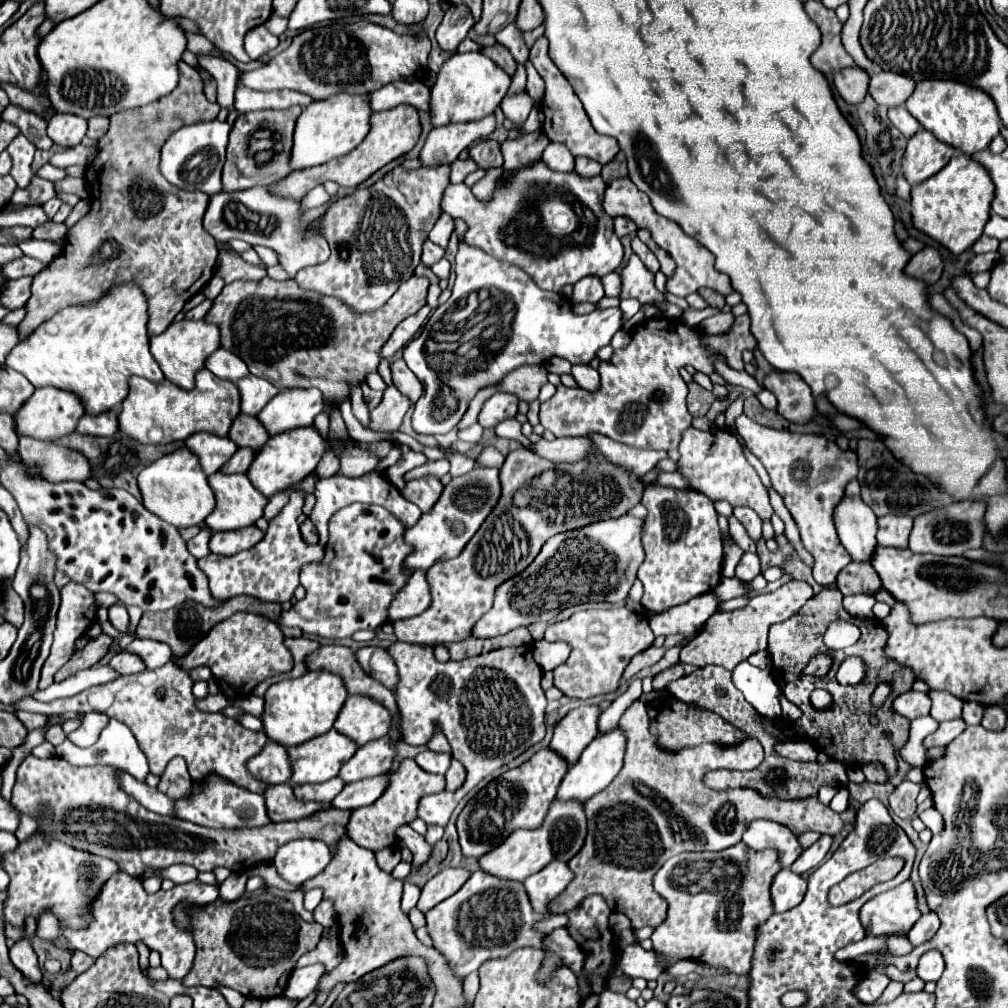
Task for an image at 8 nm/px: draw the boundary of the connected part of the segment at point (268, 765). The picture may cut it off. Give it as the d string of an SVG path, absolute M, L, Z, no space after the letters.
M267 742L265 748L247 760L247 770L253 778L259 778L265 784L285 784L291 778L291 766L287 760L285 746Z

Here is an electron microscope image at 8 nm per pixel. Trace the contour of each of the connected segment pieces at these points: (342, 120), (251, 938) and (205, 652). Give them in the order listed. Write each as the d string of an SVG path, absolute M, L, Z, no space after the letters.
M335 94L325 100L311 102L297 118L289 166L293 170L305 170L305 168L319 166L319 164L325 164L333 158L349 154L367 136L369 116L371 116L371 110L369 110L365 94L359 94L359 96Z
M271 894L235 902L217 898L211 906L203 906L203 910L175 910L175 922L191 930L197 946L193 966L183 978L187 988L225 984L253 998L279 996L299 956L315 950L323 932L321 924L305 922L289 900Z
M239 612L231 618L215 624L211 632L203 638L203 642L195 644L195 648L181 660L175 660L183 666L209 666L213 678L219 684L221 694L237 702L253 692L253 688L265 678L287 674L293 668L293 656L285 646L285 636L275 622L259 618L251 612Z

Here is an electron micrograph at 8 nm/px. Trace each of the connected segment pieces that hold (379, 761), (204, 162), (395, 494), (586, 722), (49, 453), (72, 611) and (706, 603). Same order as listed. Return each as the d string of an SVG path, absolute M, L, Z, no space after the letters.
M387 736L369 742L367 746L361 746L339 770L339 776L343 776L343 782L359 782L363 778L373 778L379 774L387 774L391 768L395 756L395 748L391 742L387 742Z
M221 120L201 122L183 126L177 132L169 136L169 140L163 144L161 150L161 174L177 188L189 188L189 190L201 190L205 194L217 194L221 190L221 168L225 162L225 148L227 148L227 136L231 126Z
M377 470L367 472L367 474L359 476L359 478L347 478L347 476L343 476L343 474L335 474L335 476L331 476L331 478L319 478L319 480L317 480L317 486L315 486L315 496L317 496L317 504L315 504L309 520L315 524L315 528L317 528L317 532L319 532L319 544L321 544L323 548L325 548L325 544L327 544L327 522L329 522L329 518L331 518L339 508L345 508L345 506L349 506L349 504L353 504L353 502L379 504L379 506L383 506L385 510L389 510L395 518L399 518L407 528L409 528L409 526L415 526L415 522L421 518L421 510L419 510L415 504L411 504L409 500L405 500L403 494L401 494L395 486L391 486L391 482L387 482L385 474L381 474L381 472L377 472Z
M579 706L571 710L557 726L549 748L553 748L569 766L573 766L585 746L597 736L597 706Z
M19 438L19 456L27 466L39 466L41 474L49 482L91 478L91 466L83 454L57 446L53 442L41 442L33 438Z
M69 582L67 586L61 588L61 608L59 608L59 614L57 614L57 628L55 628L55 634L53 634L55 640L53 640L53 646L51 646L51 654L49 654L47 662L43 664L39 688L47 688L47 686L53 684L55 672L73 656L75 640L79 636L83 636L95 624L95 612L97 612L97 606L95 606L95 600L93 600L93 592L89 592L85 586L81 586L77 582Z
M711 592L699 598L691 598L685 604L671 606L661 613L651 614L648 623L656 637L679 634L683 638L693 638L701 630L705 620L719 610L719 606L721 600L715 592Z

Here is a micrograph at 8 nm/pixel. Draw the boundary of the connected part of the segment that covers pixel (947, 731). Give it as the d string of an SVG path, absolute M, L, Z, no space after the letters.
M957 718L957 720L949 720L949 722L941 722L937 732L929 734L925 740L923 740L923 746L925 748L933 748L933 746L947 746L955 736L959 736L963 730L967 728L967 724Z

